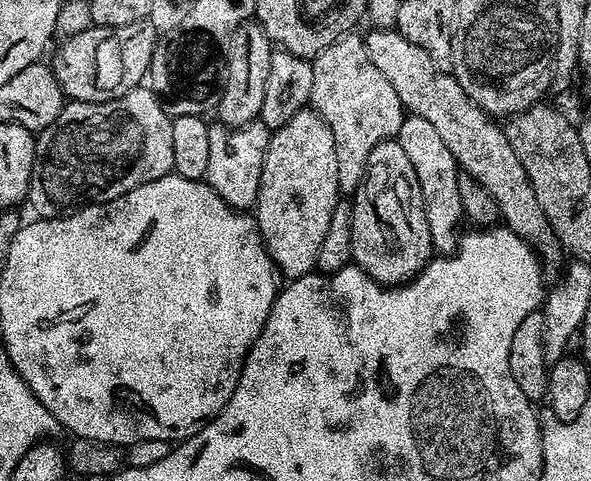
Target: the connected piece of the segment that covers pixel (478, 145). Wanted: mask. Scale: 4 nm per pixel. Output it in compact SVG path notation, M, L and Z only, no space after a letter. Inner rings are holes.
M372 29L369 32L369 35L363 36L366 53L378 73L394 85L394 93L398 93L398 101L405 112L426 117L426 121L434 125L446 149L454 153L457 167L474 177L474 181L478 181L482 189L494 197L503 226L525 239L549 272L559 272L562 248L546 213L542 213L542 205L538 205L534 185L530 185L530 177L526 177L526 169L522 169L518 153L514 153L510 141L504 136L503 126L481 107L474 105L454 76L438 69L438 65L430 61L430 53L426 53L426 49L418 49L418 45L406 41L406 37L395 29Z

